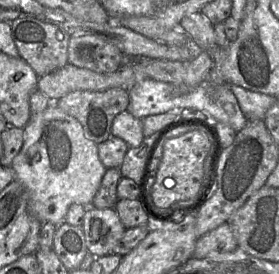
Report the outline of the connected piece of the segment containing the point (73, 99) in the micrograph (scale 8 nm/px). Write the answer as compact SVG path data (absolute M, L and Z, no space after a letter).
M110 88L70 92L59 99L57 106L80 122L87 138L100 144L111 137L115 117L127 110L129 103L129 90Z

